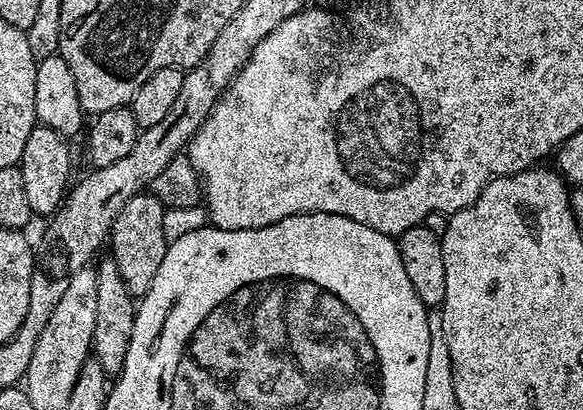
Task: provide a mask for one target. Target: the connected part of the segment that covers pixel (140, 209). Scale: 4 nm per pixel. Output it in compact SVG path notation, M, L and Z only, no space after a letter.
M144 190L129 198L125 206L121 206L121 214L117 214L113 222L109 237L109 256L117 262L121 282L125 282L130 296L141 298L146 294L149 286L153 286L153 277L165 259L165 250L169 242L165 238L164 211L161 201L150 191Z

